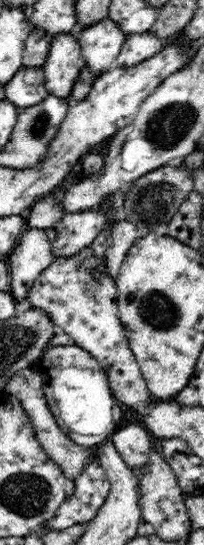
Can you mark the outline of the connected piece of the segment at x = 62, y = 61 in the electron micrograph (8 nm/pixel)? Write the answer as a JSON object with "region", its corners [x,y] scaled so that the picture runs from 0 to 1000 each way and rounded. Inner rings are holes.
{"region":[[[358,59],[275,64],[275,70],[245,75],[230,108],[201,123],[216,130],[221,163],[230,163],[240,172],[270,172],[299,182],[333,185],[348,161],[377,145],[387,128],[407,123],[412,108],[397,101],[377,66]]]}

